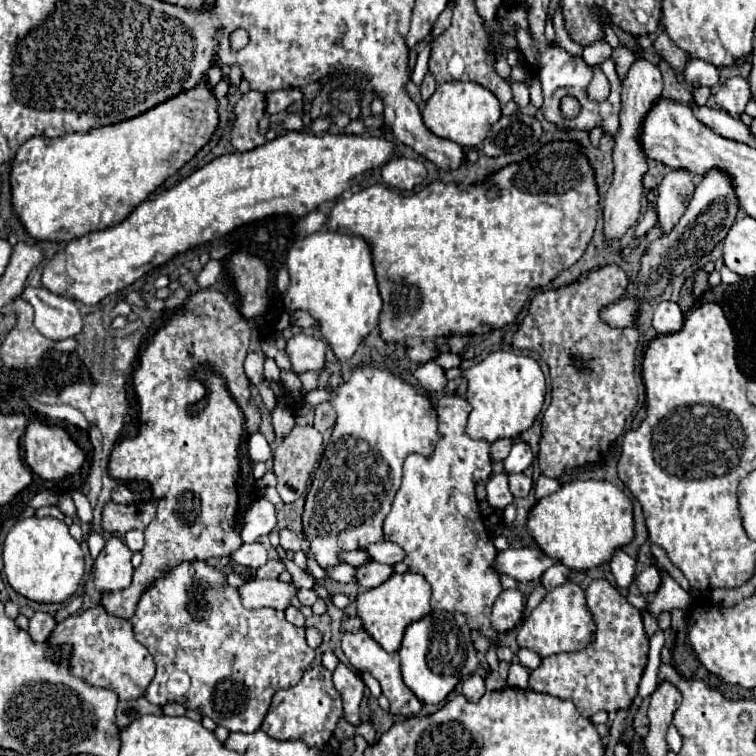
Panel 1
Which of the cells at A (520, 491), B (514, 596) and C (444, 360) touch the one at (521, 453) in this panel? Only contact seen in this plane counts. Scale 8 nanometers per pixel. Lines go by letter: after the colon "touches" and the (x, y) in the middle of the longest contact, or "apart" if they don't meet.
A: touches (515, 473)
B: apart
C: apart

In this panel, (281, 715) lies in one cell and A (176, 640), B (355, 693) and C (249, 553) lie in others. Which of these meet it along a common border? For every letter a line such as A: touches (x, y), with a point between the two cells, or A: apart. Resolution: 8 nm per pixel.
A: touches (285, 688)
B: touches (338, 692)
C: apart

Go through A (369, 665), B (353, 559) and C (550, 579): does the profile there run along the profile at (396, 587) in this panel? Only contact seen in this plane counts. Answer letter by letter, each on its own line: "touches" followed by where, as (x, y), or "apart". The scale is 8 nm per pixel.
A: touches (378, 643)
B: apart
C: apart

